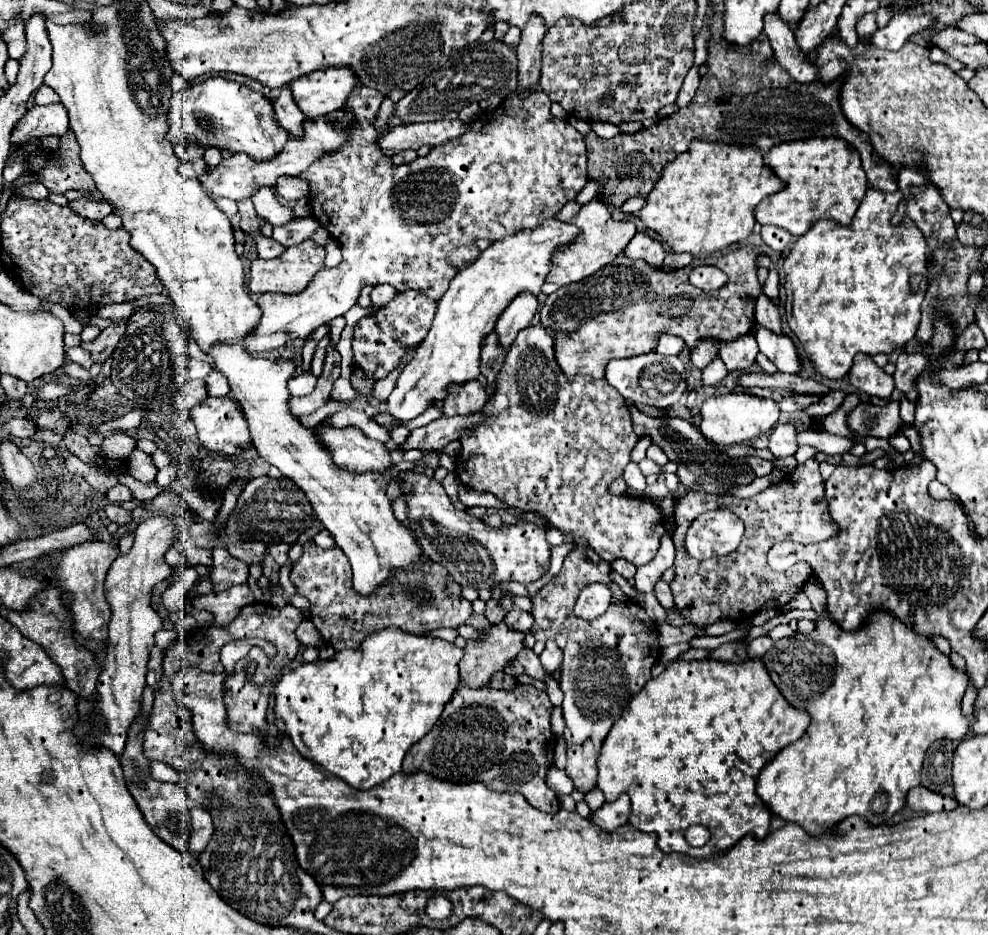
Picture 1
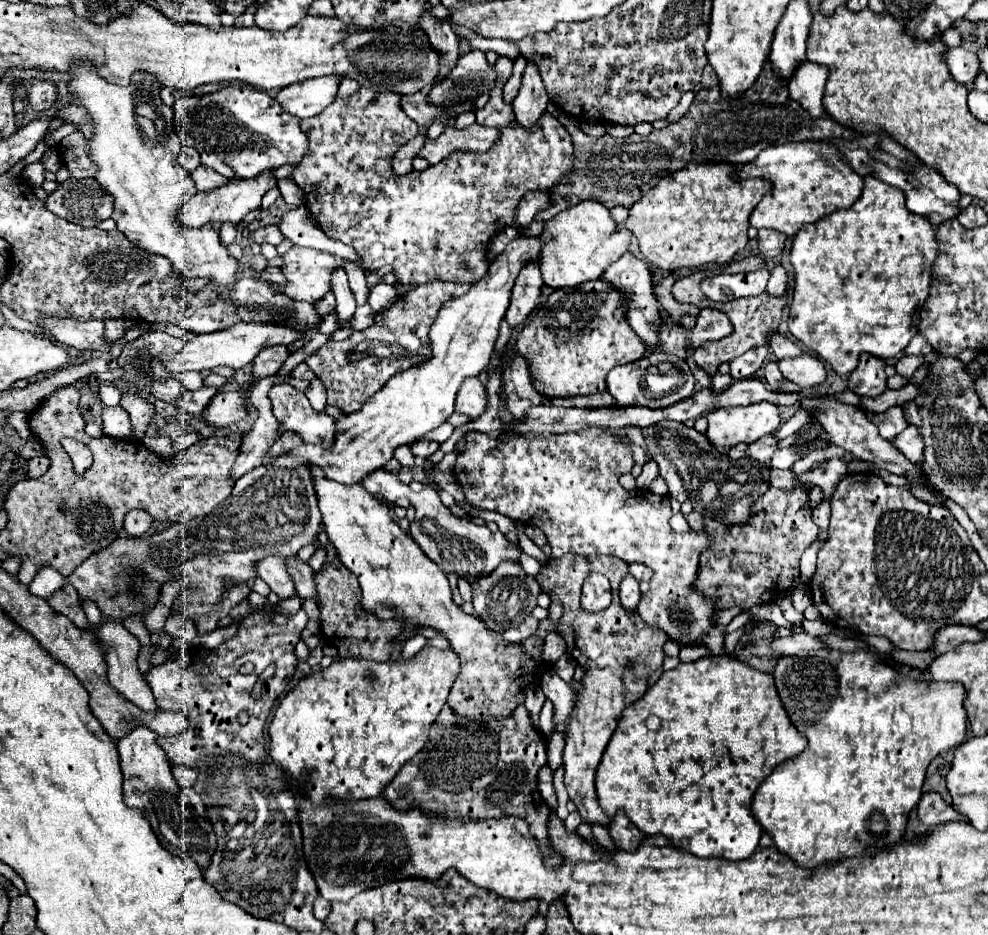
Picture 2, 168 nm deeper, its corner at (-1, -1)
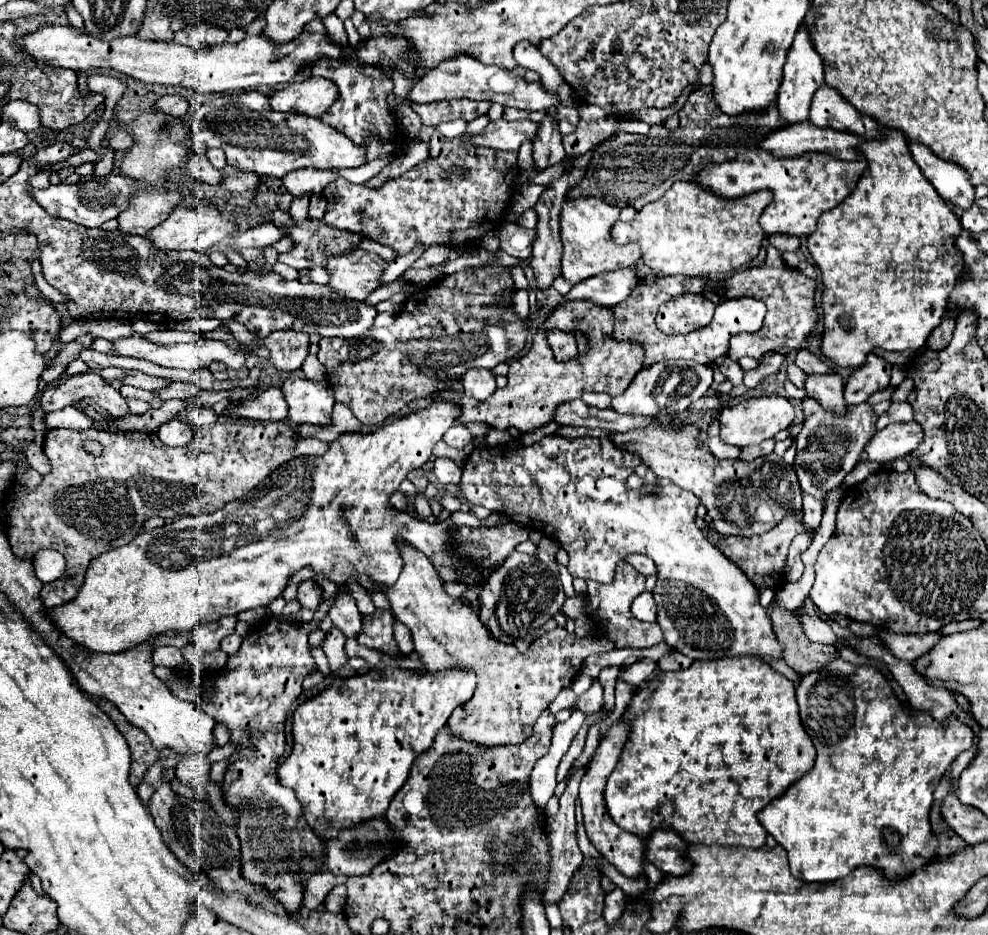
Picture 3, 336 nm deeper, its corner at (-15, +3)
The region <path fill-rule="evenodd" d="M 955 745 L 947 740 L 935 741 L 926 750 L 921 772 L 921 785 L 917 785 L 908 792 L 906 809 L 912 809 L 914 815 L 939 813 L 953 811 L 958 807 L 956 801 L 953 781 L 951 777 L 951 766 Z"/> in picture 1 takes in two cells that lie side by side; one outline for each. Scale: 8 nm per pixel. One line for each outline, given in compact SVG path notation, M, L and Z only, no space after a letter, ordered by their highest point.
M947 740L935 741L926 750L921 772L921 785L945 795L954 797L955 791L951 777L951 766L955 745Z
M917 785L908 792L906 809L912 809L914 815L953 811L958 807L955 797L945 797L935 791L930 791L922 785Z

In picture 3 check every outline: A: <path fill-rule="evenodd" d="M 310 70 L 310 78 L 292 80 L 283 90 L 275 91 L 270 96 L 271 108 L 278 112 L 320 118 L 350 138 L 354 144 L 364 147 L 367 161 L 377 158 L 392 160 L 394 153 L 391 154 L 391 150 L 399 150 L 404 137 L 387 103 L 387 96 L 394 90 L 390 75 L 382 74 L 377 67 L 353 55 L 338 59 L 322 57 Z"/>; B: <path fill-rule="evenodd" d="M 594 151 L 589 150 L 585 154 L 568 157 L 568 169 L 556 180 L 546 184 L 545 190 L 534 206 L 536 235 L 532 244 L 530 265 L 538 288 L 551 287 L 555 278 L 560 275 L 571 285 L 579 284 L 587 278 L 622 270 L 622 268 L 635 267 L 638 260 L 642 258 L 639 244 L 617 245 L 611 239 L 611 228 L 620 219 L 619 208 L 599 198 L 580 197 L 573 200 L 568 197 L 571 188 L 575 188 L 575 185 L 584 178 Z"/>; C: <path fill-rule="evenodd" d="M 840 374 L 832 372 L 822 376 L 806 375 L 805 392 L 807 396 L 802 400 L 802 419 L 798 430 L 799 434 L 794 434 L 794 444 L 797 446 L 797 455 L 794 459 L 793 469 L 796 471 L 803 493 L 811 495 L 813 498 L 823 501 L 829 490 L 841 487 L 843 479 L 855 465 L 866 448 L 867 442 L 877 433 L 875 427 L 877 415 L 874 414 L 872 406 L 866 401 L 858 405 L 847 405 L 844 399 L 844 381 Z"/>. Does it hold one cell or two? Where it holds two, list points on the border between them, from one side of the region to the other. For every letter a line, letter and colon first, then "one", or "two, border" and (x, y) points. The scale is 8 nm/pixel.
A: two, border (312, 75), (326, 77), (337, 89), (336, 98), (320, 117)
B: two, border (568, 198), (560, 207), (559, 213), (560, 269), (562, 274)
C: two, border (807, 395), (837, 416), (843, 414), (848, 405)

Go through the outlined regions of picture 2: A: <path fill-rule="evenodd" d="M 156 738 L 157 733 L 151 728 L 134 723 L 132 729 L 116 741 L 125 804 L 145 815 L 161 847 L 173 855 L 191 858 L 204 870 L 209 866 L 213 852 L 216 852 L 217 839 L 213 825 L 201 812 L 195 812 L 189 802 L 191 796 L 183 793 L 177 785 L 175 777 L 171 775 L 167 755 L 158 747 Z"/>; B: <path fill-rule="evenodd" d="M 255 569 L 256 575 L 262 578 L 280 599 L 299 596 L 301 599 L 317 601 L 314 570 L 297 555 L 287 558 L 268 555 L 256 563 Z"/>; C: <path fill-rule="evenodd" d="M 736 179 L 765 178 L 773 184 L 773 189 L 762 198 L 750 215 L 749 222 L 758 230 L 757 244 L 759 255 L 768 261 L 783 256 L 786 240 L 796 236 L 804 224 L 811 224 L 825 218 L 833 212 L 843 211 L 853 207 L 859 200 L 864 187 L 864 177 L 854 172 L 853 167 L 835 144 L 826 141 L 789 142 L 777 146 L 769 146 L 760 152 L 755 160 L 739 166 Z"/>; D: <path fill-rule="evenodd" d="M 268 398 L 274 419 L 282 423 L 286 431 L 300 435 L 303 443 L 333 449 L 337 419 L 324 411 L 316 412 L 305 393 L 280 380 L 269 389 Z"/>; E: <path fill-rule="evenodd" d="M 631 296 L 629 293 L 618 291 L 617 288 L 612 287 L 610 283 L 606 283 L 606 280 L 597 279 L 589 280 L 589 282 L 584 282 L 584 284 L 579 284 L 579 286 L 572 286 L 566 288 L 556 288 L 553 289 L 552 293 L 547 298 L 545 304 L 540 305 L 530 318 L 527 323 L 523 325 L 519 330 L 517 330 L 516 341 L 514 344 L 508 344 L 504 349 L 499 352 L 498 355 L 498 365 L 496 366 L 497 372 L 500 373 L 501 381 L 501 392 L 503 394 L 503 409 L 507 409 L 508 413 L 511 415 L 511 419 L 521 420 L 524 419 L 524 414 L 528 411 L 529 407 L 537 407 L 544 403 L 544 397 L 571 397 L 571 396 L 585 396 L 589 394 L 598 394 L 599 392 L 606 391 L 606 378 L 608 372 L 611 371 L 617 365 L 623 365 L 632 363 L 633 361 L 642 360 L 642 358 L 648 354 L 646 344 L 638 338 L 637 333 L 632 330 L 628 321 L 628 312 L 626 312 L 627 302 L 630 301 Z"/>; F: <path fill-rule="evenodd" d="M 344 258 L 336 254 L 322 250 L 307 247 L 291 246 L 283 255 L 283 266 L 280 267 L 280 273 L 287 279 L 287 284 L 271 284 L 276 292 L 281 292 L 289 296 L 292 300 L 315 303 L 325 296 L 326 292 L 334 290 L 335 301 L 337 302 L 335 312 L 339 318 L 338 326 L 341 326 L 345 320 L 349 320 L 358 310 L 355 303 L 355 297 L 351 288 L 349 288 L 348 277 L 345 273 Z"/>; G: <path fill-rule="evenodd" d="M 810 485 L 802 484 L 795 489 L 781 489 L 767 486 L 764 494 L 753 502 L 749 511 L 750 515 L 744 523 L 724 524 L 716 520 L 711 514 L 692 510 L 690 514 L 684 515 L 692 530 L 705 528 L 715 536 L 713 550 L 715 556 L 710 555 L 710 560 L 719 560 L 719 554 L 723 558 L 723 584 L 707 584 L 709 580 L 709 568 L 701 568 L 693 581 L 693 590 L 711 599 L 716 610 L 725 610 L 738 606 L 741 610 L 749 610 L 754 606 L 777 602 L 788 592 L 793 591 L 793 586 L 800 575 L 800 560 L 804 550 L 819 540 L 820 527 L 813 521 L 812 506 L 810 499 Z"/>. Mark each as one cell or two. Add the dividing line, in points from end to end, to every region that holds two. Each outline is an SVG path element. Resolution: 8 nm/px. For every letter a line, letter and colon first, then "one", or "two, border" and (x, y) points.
A: one
B: two, border (285, 558), (284, 566), (294, 586), (296, 595)
C: two, border (758, 230), (765, 227), (777, 229), (787, 237)
D: one
E: two, border (513, 345), (514, 351), (521, 354), (525, 359), (530, 380), (534, 388), (543, 397)
F: two, border (342, 267), (337, 267), (331, 273), (330, 281), (332, 288)
G: one

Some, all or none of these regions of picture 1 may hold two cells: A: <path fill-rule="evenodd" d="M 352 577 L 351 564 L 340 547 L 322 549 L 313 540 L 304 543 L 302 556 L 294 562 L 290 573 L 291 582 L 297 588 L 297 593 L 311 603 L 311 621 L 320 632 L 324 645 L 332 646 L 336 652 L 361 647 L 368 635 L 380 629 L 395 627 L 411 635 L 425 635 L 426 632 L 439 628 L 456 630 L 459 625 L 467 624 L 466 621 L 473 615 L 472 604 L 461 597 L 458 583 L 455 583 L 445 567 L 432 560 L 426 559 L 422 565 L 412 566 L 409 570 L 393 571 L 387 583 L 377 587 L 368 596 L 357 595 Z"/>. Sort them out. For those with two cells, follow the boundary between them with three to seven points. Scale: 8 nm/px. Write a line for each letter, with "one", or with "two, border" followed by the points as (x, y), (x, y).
A: one

